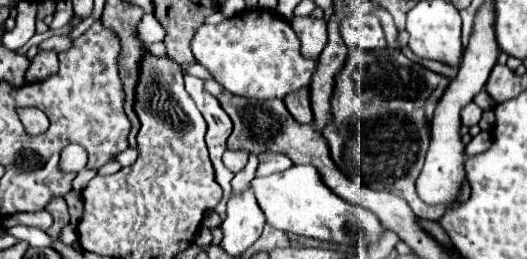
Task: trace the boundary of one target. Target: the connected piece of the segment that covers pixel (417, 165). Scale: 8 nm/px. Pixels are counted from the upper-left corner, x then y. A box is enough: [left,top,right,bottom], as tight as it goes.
[321,48,449,220]

